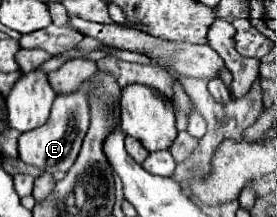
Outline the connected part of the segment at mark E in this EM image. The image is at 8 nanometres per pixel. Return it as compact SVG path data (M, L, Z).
M72 92L72 94L62 94L56 96L54 104L52 104L52 112L50 118L44 126L34 128L26 134L20 136L20 160L32 166L38 166L40 170L52 174L52 172L66 172L82 146L82 140L88 132L88 124L90 124L90 108L88 108L88 100L84 92Z

